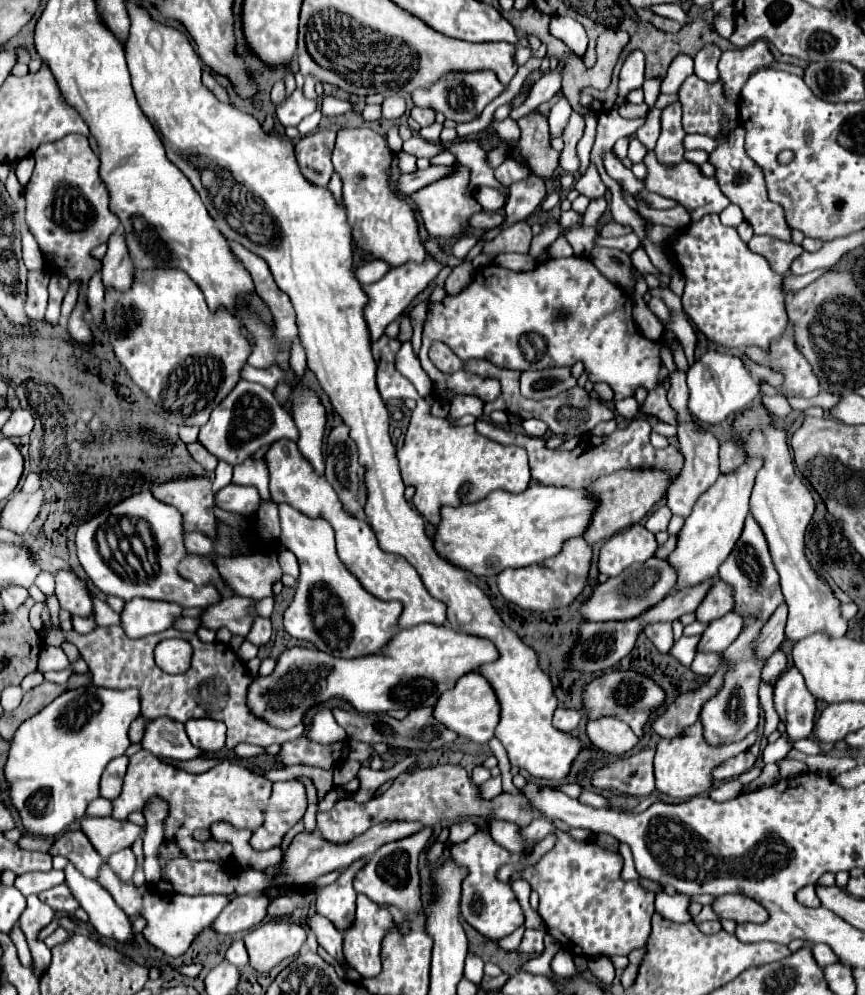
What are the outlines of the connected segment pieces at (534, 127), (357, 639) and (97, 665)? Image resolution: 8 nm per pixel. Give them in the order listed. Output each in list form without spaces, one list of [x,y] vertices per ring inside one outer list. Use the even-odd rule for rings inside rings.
[[[533,109],[517,123],[521,127],[521,139],[515,145],[515,151],[529,163],[531,173],[539,175],[541,179],[551,179],[559,167],[559,153],[555,153],[551,147],[549,125],[543,113]]]
[[[286,503],[278,504],[281,517],[281,543],[295,553],[299,561],[299,581],[295,599],[285,611],[285,629],[291,637],[311,641],[319,651],[335,657],[361,657],[379,653],[397,631],[397,619],[403,609],[399,601],[381,601],[359,583],[359,579],[341,563],[335,551],[333,527],[323,517],[307,517]]]
[[[119,625],[95,627],[87,635],[51,627],[45,639],[47,645],[55,645],[55,647],[57,645],[61,647],[65,641],[73,643],[79,649],[81,657],[89,665],[93,683],[97,687],[109,687],[109,689],[135,687],[141,697],[141,715],[147,719],[167,715],[181,723],[195,717],[209,717],[209,719],[223,721],[227,725],[227,749],[235,749],[239,743],[261,745],[261,747],[269,747],[273,743],[283,745],[287,741],[297,739],[303,733],[303,725],[297,725],[295,729],[289,729],[289,731],[281,731],[281,729],[271,729],[267,723],[251,717],[245,705],[245,693],[247,693],[247,685],[251,683],[251,675],[245,663],[233,653],[233,649],[229,649],[229,645],[223,645],[219,641],[201,643],[195,633],[183,633],[177,629],[165,629],[163,633],[129,639]],[[171,637],[185,639],[193,647],[193,661],[187,673],[169,675],[161,671],[155,663],[155,657],[153,657],[155,645]]]

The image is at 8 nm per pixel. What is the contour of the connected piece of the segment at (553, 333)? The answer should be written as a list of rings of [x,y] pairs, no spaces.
[[[565,257],[565,259],[547,259],[543,263],[537,263],[535,269],[529,271],[511,271],[505,267],[499,267],[495,263],[477,267],[473,273],[473,281],[453,297],[445,297],[443,301],[435,303],[427,315],[425,327],[423,327],[423,345],[421,345],[421,363],[427,375],[433,381],[433,395],[439,399],[451,399],[453,393],[467,393],[467,395],[477,395],[481,401],[493,401],[501,393],[501,385],[497,379],[483,379],[475,373],[441,373],[437,367],[431,363],[427,351],[431,347],[431,341],[443,341],[451,347],[455,355],[461,359],[477,357],[477,359],[487,359],[497,367],[515,367],[517,371],[533,369],[541,371],[547,367],[571,367],[577,361],[585,365],[585,373],[591,383],[605,381],[611,385],[615,393],[615,401],[621,401],[625,397],[633,397],[639,387],[651,391],[655,385],[659,385],[659,373],[663,367],[661,361],[661,349],[667,347],[673,351],[671,343],[667,339],[651,341],[641,335],[637,329],[637,323],[633,321],[631,315],[631,299],[587,257]]]

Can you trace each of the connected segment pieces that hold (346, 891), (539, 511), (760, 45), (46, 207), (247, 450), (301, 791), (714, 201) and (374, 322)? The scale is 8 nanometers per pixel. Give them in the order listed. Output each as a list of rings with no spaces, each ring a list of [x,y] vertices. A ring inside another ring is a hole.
[[[357,859],[349,867],[343,867],[339,871],[339,877],[333,885],[327,885],[317,891],[315,909],[319,915],[325,915],[333,921],[333,925],[343,931],[347,925],[351,925],[351,915],[355,913],[355,889],[353,889],[353,877],[357,871],[365,867],[367,859]]]
[[[535,483],[517,495],[495,491],[475,503],[467,503],[459,507],[443,505],[441,521],[435,525],[433,547],[443,559],[447,559],[455,567],[471,571],[477,577],[487,577],[487,575],[493,577],[507,567],[527,567],[557,555],[565,539],[579,537],[585,531],[593,509],[595,509],[595,499],[589,497],[585,489],[571,491],[567,487],[545,487],[541,483]]]
[[[755,41],[747,47],[735,47],[725,51],[719,61],[719,75],[727,83],[727,95],[739,95],[751,71],[765,67],[771,61],[773,55],[765,41]]]
[[[65,135],[59,141],[41,145],[35,153],[35,171],[25,187],[23,199],[25,199],[25,223],[29,227],[29,231],[33,233],[35,241],[39,243],[39,249],[43,251],[43,255],[47,255],[47,259],[51,257],[53,263],[47,263],[47,269],[59,271],[61,275],[65,275],[71,283],[79,281],[79,297],[77,297],[77,307],[73,309],[69,323],[67,323],[67,331],[71,335],[73,341],[81,343],[81,345],[93,345],[93,331],[85,319],[87,313],[87,285],[89,279],[101,269],[101,261],[95,259],[91,255],[91,251],[105,243],[119,227],[119,219],[109,211],[109,197],[107,197],[107,189],[103,189],[103,183],[99,181],[99,157],[93,153],[89,139],[85,135]]]
[[[241,379],[237,387],[213,409],[209,421],[199,431],[199,443],[219,461],[225,461],[229,465],[241,465],[257,449],[281,437],[297,441],[297,429],[291,415],[269,389],[245,379]]]
[[[275,781],[271,801],[265,809],[265,823],[253,831],[253,849],[269,849],[281,843],[285,833],[303,817],[307,809],[305,787],[299,781]]]
[[[647,151],[643,163],[647,167],[645,189],[651,191],[651,193],[669,197],[669,199],[677,199],[691,213],[693,221],[699,219],[699,217],[703,217],[703,215],[707,215],[707,213],[721,213],[729,205],[727,197],[719,189],[717,179],[703,175],[701,169],[699,169],[699,165],[695,165],[691,161],[681,161],[677,165],[663,165],[663,163],[657,161],[657,157],[655,157],[653,151]]]
[[[427,257],[423,265],[415,265],[415,263],[407,263],[407,265],[401,265],[401,267],[395,267],[391,271],[387,271],[379,281],[371,283],[371,285],[363,285],[363,291],[369,299],[369,303],[365,305],[363,309],[363,317],[365,317],[365,323],[367,323],[367,329],[369,329],[369,335],[371,335],[371,341],[377,341],[383,333],[385,333],[385,327],[395,321],[409,305],[411,301],[427,287],[427,283],[443,269],[443,263],[435,261],[433,257]]]

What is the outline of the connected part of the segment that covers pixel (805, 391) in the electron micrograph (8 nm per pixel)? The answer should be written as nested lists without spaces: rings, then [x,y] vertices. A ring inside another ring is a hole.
[[[789,333],[771,345],[771,353],[749,347],[747,355],[753,361],[785,375],[785,383],[781,385],[783,395],[795,393],[797,397],[815,397],[819,393],[819,383],[811,371],[811,365],[795,349],[795,343],[791,341]]]

